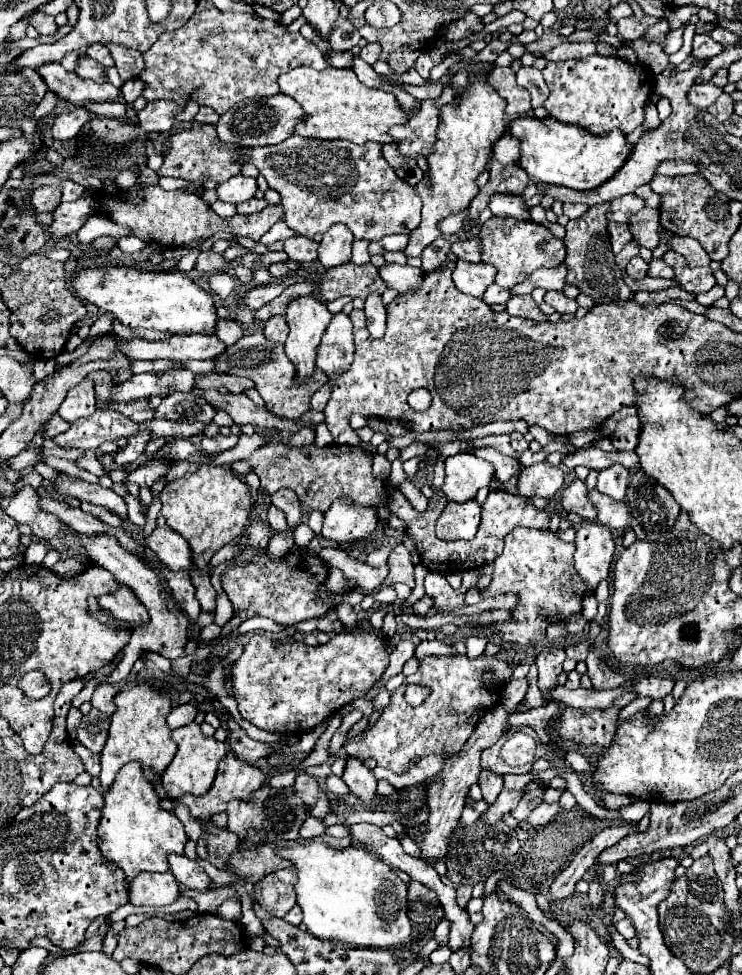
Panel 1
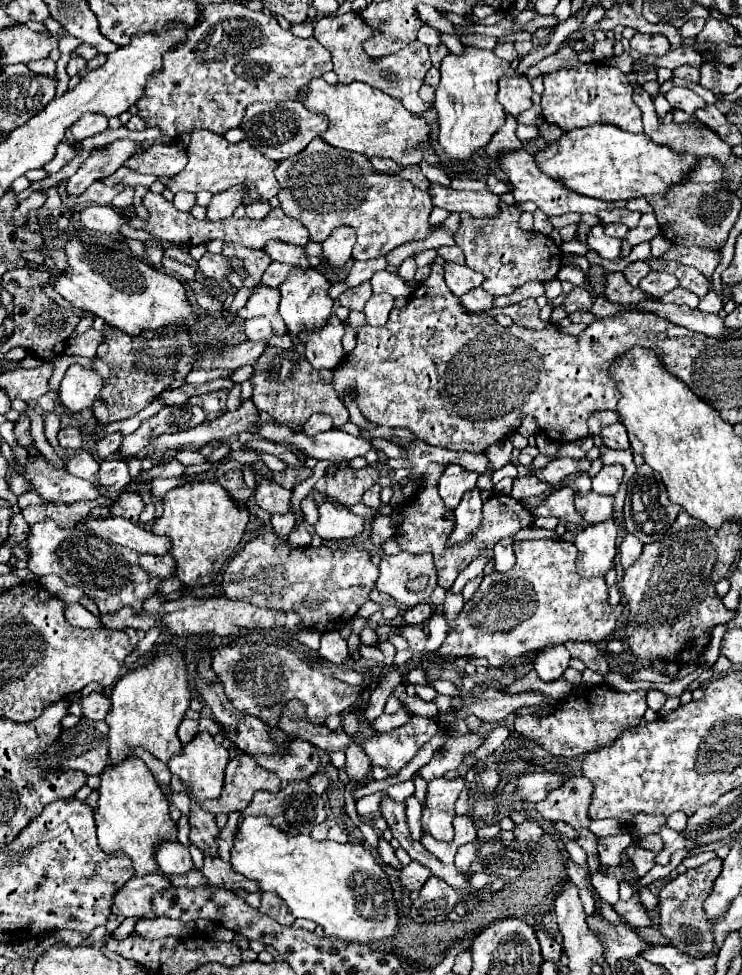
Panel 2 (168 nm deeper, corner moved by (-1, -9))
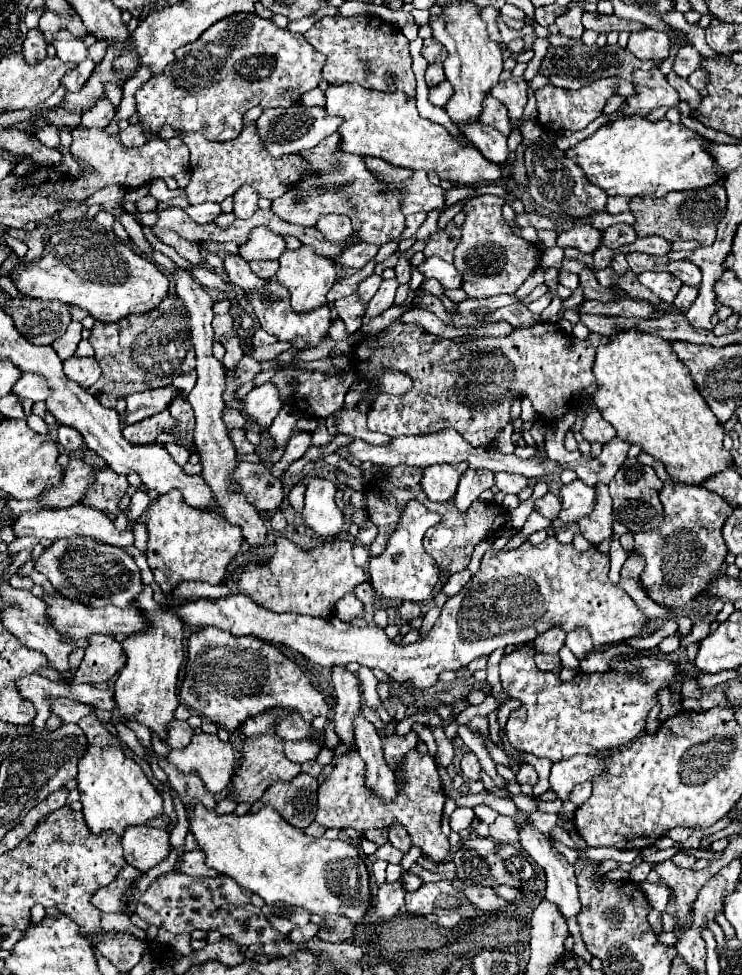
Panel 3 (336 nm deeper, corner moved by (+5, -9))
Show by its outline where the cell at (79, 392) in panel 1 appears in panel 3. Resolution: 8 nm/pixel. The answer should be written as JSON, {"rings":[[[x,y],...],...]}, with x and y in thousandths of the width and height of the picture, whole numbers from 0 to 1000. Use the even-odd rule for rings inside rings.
{"rings":[[[102,366],[86,368],[86,383],[92,389],[108,393],[111,397],[124,397],[135,389],[135,374],[127,366]]]}

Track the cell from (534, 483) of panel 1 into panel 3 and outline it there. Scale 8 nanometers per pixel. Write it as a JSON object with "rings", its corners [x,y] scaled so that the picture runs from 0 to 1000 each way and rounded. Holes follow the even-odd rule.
{"rings":[[[671,485],[666,489],[666,495],[668,499],[677,504],[677,506],[701,506],[709,497],[712,497],[712,491],[704,489],[704,487],[690,487],[690,485]]]}

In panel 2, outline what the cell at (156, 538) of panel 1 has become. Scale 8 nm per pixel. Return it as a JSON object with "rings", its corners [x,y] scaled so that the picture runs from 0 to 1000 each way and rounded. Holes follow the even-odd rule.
{"rings":[[[154,530],[154,532],[119,532],[111,534],[119,536],[119,541],[140,553],[148,553],[164,561],[181,563],[186,567],[202,567],[202,569],[226,569],[232,563],[232,553],[224,549],[208,549],[205,545],[197,545],[181,536],[173,536],[170,532]]]}

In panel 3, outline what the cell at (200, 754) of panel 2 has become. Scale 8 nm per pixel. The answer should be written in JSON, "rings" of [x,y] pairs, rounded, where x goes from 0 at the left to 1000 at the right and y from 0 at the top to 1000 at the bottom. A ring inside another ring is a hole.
{"rings":[[[261,754],[251,768],[232,768],[226,781],[248,793],[267,793],[283,813],[296,813],[315,797],[321,776],[310,762],[296,760],[294,754]]]}

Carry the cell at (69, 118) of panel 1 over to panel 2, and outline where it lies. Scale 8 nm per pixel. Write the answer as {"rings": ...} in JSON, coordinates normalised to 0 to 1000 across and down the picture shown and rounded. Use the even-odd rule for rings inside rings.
{"rings":[[[113,118],[108,120],[97,130],[94,130],[94,136],[100,141],[100,145],[111,145],[127,136],[135,136],[146,132],[146,122],[140,118]]]}

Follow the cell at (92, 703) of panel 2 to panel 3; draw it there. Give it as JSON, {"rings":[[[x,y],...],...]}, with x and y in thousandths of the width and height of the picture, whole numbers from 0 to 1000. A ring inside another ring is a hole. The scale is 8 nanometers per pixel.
{"rings":[[[78,715],[78,717],[67,719],[67,729],[73,733],[78,733],[86,742],[105,742],[113,733],[124,731],[127,725],[116,723],[116,721],[108,721],[108,719],[89,717],[89,715]]]}

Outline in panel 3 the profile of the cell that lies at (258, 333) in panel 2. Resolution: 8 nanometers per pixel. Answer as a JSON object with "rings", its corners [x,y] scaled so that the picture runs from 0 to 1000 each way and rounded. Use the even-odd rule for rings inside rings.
{"rings":[[[345,337],[342,344],[340,344],[340,354],[342,356],[350,356],[350,354],[364,354],[364,352],[372,352],[375,348],[364,342],[358,342],[356,337]]]}

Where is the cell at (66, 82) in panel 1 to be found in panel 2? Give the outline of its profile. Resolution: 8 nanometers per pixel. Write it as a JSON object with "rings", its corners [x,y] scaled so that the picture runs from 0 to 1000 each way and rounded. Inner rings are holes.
{"rings":[[[54,61],[54,63],[40,63],[38,71],[46,73],[49,77],[59,77],[59,79],[75,79],[75,67],[70,61]]]}

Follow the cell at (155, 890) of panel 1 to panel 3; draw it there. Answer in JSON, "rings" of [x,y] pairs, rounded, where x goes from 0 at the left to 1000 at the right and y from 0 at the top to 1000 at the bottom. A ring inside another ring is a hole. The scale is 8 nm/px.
{"rings":[[[154,902],[148,908],[132,912],[132,914],[124,918],[121,926],[124,926],[127,930],[132,930],[137,936],[162,936],[162,934],[164,934],[164,924],[162,924],[162,920],[164,920],[164,914],[170,914],[170,910],[173,910],[175,906],[178,906],[178,904],[173,904],[173,902]]]}

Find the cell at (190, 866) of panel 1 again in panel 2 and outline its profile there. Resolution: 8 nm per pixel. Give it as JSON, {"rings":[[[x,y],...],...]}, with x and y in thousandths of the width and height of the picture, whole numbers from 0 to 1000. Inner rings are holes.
{"rings":[[[240,863],[218,865],[210,873],[210,883],[216,885],[216,891],[221,897],[251,897],[259,891],[259,881],[253,875],[253,869],[248,869]]]}

